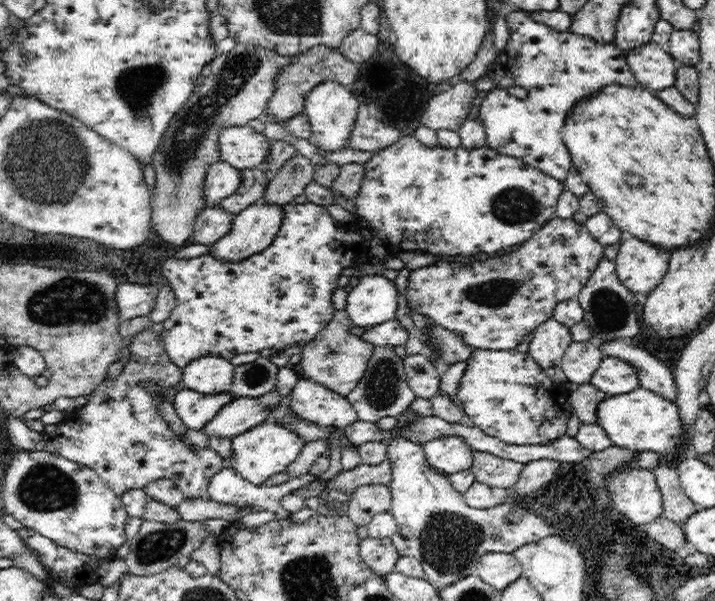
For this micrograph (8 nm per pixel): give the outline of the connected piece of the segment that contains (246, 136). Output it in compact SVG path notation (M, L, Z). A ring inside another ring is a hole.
M246 124L222 130L217 139L217 146L221 160L242 171L267 162L270 142L263 133L254 131Z

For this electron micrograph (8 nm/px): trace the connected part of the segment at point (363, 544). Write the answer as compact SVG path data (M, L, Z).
M363 538L359 542L359 553L376 575L394 571L396 561L401 557L391 538Z

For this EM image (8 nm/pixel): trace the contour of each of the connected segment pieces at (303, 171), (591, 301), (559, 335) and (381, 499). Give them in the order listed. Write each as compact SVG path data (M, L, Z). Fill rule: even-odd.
M301 154L291 157L266 188L262 204L286 206L304 195L304 190L315 178L315 166Z
M602 258L590 276L586 286L580 291L577 301L584 310L584 320L592 329L592 341L598 345L610 340L632 338L641 332L641 318L638 314L638 300L628 287L625 287L616 274L616 263Z
M550 318L537 326L527 352L543 369L559 366L565 350L573 341L569 327Z
M362 485L356 487L348 503L347 516L357 526L367 526L374 516L391 512L391 490L386 485Z

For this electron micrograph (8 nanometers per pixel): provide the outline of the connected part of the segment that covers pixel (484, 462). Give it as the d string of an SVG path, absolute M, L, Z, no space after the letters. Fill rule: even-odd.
M474 451L472 459L474 459L474 464L469 470L474 473L474 482L499 487L505 491L516 484L524 468L524 463L506 460L484 451Z

